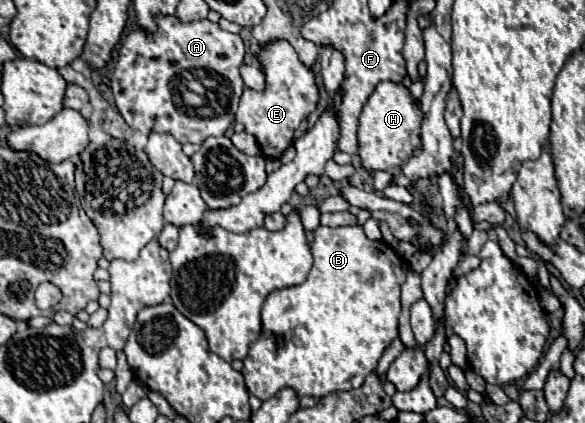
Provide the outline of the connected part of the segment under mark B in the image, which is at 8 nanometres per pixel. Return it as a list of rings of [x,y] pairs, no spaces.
[[[318,227],[312,243],[314,265],[308,279],[290,289],[272,291],[262,307],[262,333],[250,345],[242,375],[252,395],[266,401],[282,389],[294,389],[300,397],[322,399],[328,393],[358,389],[376,369],[380,357],[398,337],[400,287],[408,263],[384,241],[370,241],[362,227]]]

